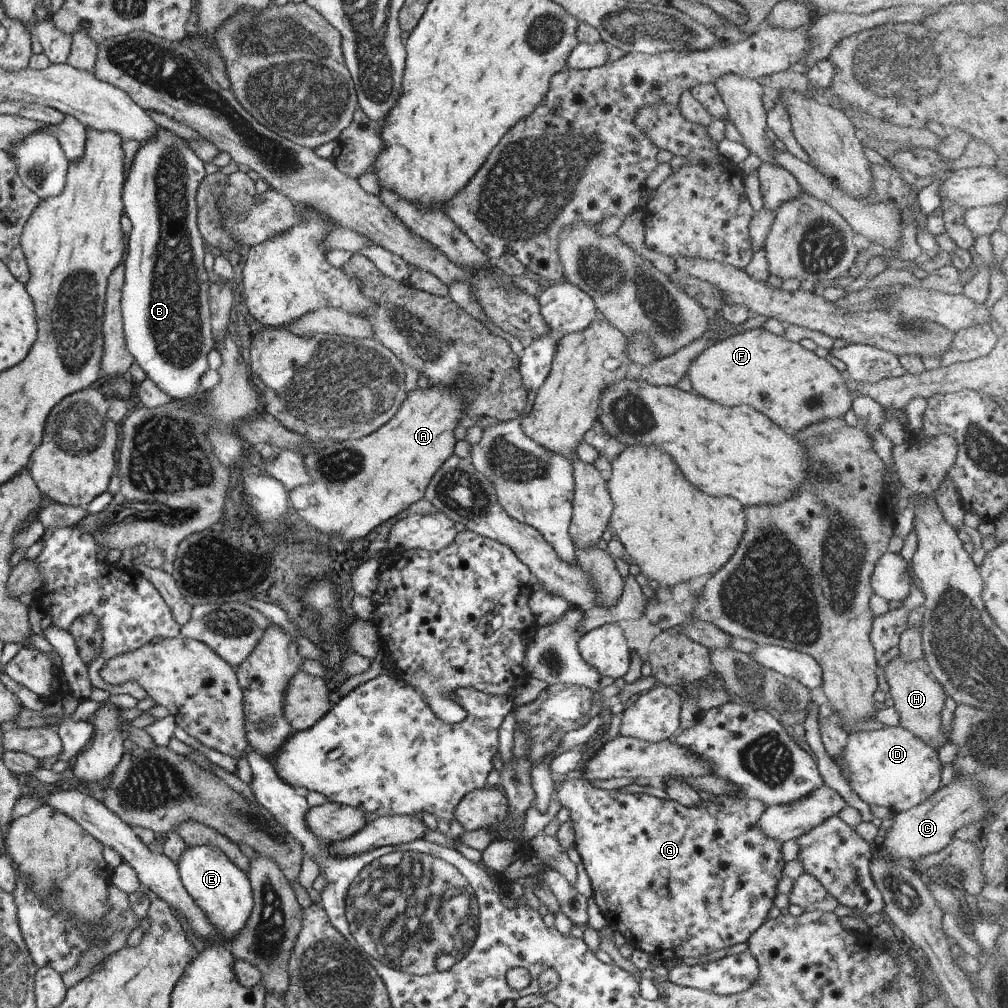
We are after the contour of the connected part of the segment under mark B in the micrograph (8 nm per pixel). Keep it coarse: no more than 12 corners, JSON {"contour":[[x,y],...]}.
{"contour":[[161,126],[121,190],[125,348],[196,403],[213,349],[205,171]]}

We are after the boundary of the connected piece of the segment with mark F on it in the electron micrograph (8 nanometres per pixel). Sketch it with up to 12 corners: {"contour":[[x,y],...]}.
{"contour":[[763,328],[689,364],[697,395],[783,430],[843,417],[839,364]]}

